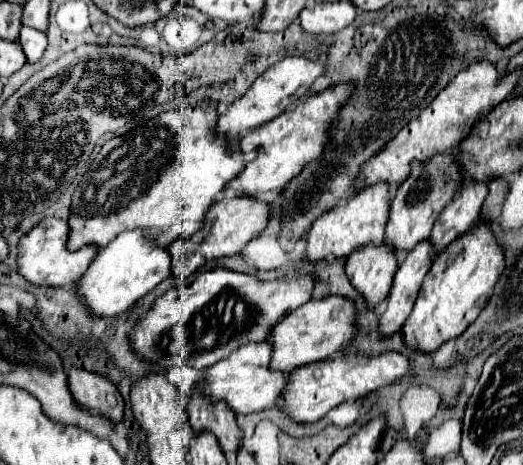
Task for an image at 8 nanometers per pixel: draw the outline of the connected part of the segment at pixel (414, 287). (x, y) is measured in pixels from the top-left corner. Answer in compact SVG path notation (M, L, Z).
M425 240L423 244L417 244L407 256L405 262L401 262L393 288L389 292L387 310L381 314L381 334L389 336L393 332L399 332L407 316L411 314L411 308L417 300L417 294L421 290L423 278L431 270L431 240Z

